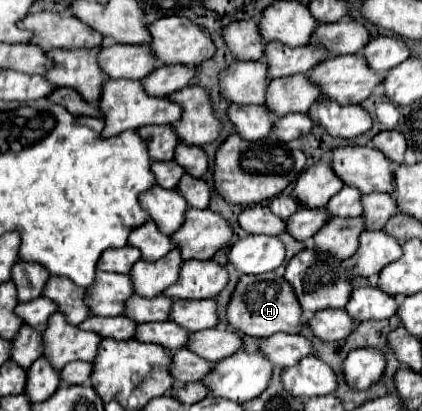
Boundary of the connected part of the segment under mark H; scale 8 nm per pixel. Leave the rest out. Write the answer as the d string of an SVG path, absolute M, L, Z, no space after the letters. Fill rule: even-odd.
M273 272L257 276L241 276L227 304L227 324L239 334L257 338L267 338L269 334L275 332L299 334L301 314L303 310L297 298L293 298L293 288L285 278L277 278Z

